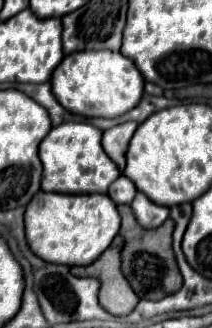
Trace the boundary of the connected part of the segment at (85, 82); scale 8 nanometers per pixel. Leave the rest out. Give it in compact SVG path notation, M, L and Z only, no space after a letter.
M77 51L67 55L51 77L53 93L57 101L71 113L85 117L119 117L143 97L143 75L135 63L115 51Z

